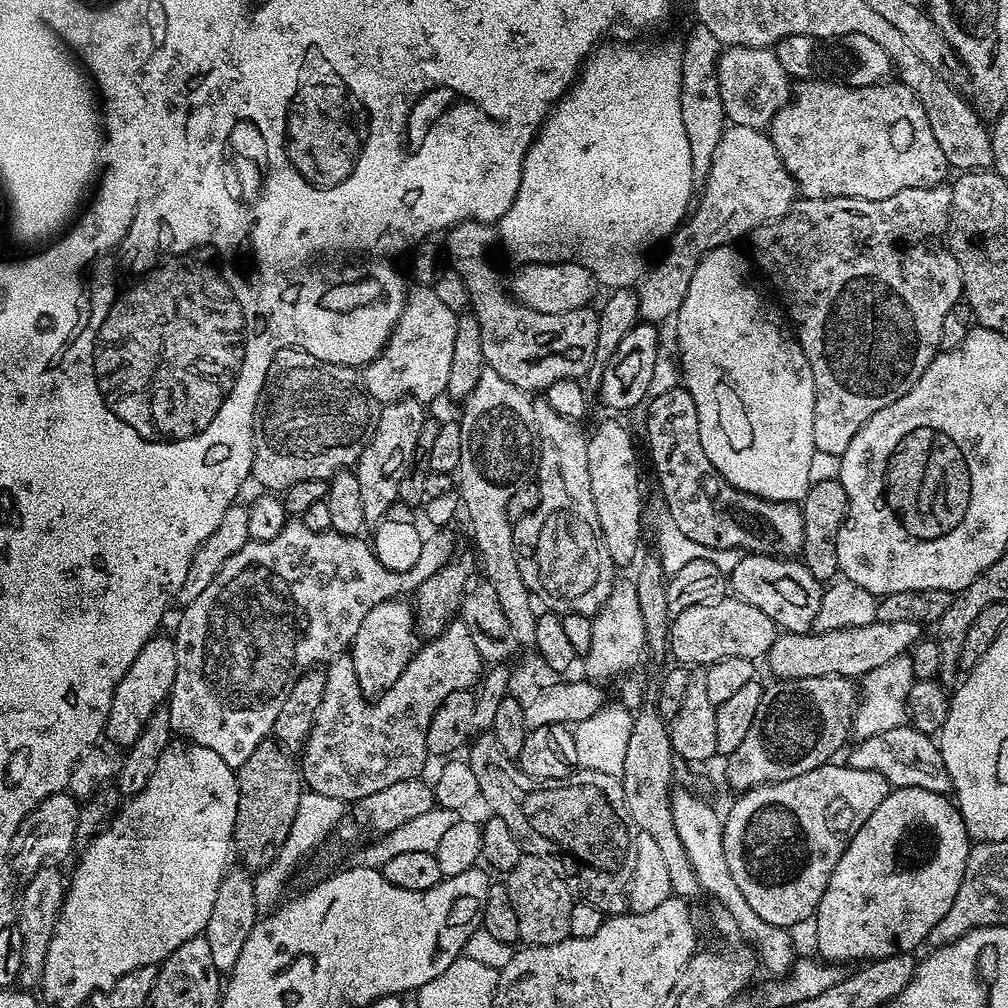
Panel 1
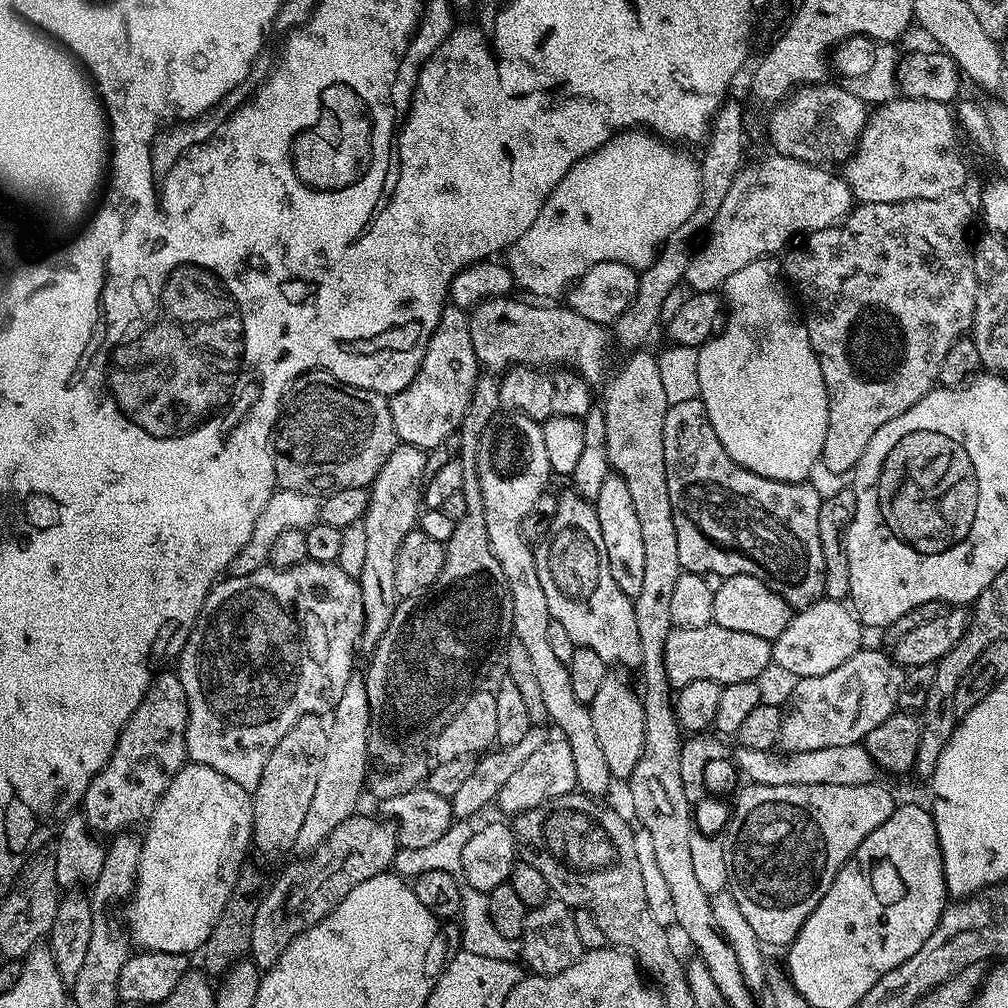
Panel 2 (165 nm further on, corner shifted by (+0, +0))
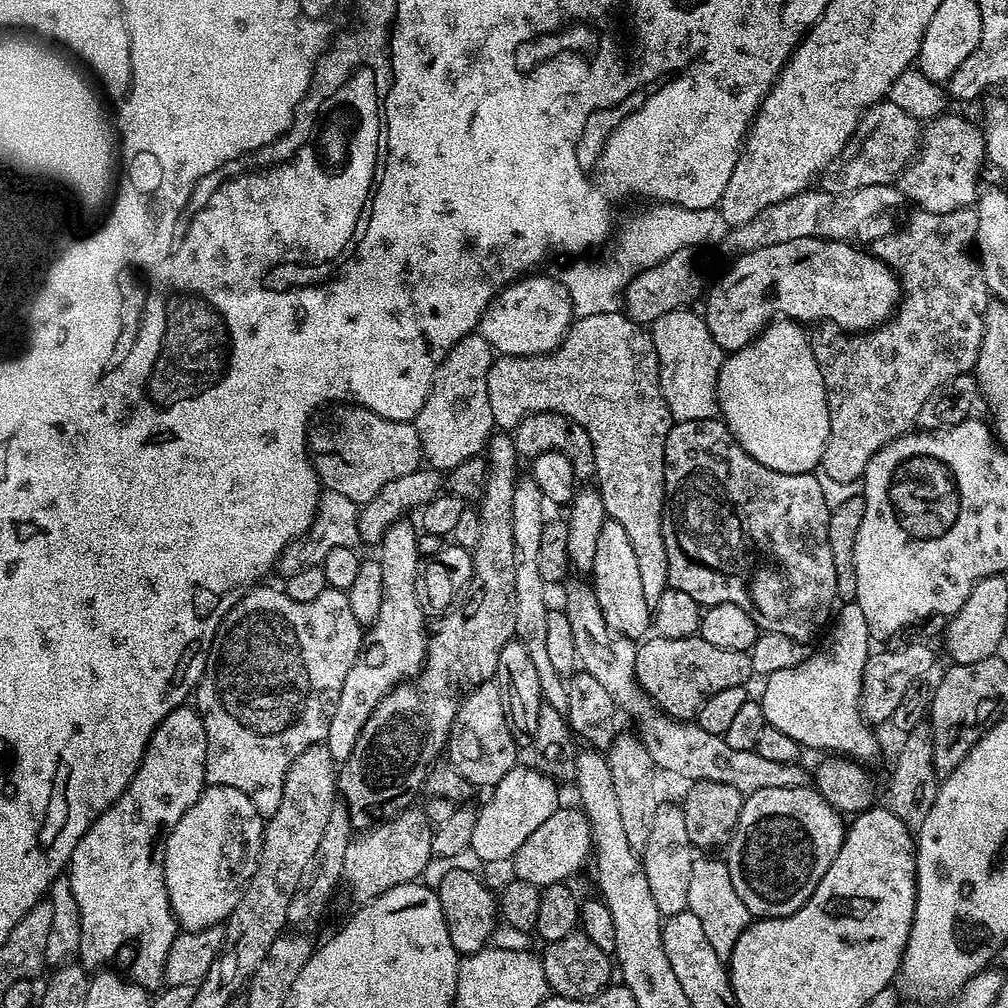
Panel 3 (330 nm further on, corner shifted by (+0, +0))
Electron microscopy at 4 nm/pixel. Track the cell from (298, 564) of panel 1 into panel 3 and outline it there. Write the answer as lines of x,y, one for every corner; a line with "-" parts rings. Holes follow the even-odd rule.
256,586
245,592
244,597
220,621
220,629
216,632
216,639
212,641
212,649
208,652
204,677
196,685
194,707
200,713
202,722
206,726
208,749
206,750
205,781
209,785
234,786
234,790
242,790
242,794
246,794
246,798
254,802
258,814
267,818
274,814
274,810
278,810
278,802
282,802
284,779
294,758
298,758
302,750
327,741
330,718
334,718
334,706
338,706
338,694
342,694
342,682
346,682
346,674
350,674
354,662
360,657
360,650
365,643
366,636
358,618
354,618
353,612
350,611
350,598
347,592
339,592
336,588
326,587
322,590
322,594
318,594
318,598
310,602
298,602
287,596
279,587
264,587

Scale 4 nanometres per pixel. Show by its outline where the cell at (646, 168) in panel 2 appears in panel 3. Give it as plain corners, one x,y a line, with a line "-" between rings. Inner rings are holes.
663,202
648,206
641,216
630,217
621,228
619,225
615,229
611,241
612,256
605,260
580,258
558,272
558,279
569,291
573,313
581,317
621,311
624,290
638,273
650,270
650,266
658,266
658,262
670,258
670,254
678,250
700,246
703,240
715,234
716,224
720,223
720,213
716,208
680,208
677,204

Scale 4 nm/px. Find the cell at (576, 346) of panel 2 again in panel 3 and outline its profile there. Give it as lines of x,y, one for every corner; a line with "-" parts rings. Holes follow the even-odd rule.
623,311
607,312
606,314
590,314
589,316
581,316
573,319
565,333
564,339
557,348
549,352
548,355
538,356
506,356
497,355
493,359
490,366
490,374
486,378
486,390
490,394
490,414
492,415
493,425
500,430
515,430
518,425
528,416
533,416
539,412
557,412
566,418
570,418
574,422
578,422
578,426
582,430
586,430
586,434
590,434
590,442
594,446
594,458
596,459
596,475
595,483
600,489
600,497
602,498
602,506
604,507
605,517
614,522
618,522
618,526
622,526
622,530
626,530
626,535
630,537
630,547
634,550
634,555
638,561
638,574
642,581
642,598
646,598
649,606
655,606
658,598
662,598
662,590
669,588
668,586
668,563
666,562
666,542
664,541
664,455
666,454
666,438
670,434
674,423
670,410
666,406
666,398
660,389
660,367
658,366
658,354
654,350
654,342
652,341
652,333
645,325
634,322

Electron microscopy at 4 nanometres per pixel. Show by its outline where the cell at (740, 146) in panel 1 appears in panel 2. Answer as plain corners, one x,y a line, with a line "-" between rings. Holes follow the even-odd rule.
769,155
761,164
749,163
741,167
722,206
718,206
718,214
703,237
704,245
695,249
684,275
692,292
723,289
726,278
742,270
742,266
750,266
750,262
762,256
775,257
789,247
788,240
794,239
799,232
807,234
831,228
852,211
852,188
843,175
836,173
835,176
819,164

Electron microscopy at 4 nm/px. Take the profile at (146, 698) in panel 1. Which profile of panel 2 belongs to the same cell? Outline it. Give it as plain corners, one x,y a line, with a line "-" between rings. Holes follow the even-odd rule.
161,671
152,681
138,710
134,710
130,722
126,722
114,746
114,754
86,790
82,813
88,827
97,833
117,834
131,829
131,824
143,825
188,760
186,690
182,690
179,675
168,671

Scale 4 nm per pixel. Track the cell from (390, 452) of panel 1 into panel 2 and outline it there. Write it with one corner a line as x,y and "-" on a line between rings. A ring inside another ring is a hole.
400,442
386,460
386,466
378,470
376,481
370,486
368,511
362,521
366,530
366,562
362,566
362,574
358,577
364,607
364,629
360,631
360,638
363,647
366,646
365,649
375,648
386,626
390,626
390,618
398,603
394,586
398,546
402,546
402,538
406,538
406,534
410,534
417,527
422,515
425,483
425,449

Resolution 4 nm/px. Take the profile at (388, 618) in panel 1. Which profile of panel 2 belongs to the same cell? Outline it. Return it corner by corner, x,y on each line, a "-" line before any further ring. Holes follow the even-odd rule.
353,678
348,681
346,690
342,690
342,698
338,698
331,710
327,725
328,741
326,755
322,758
322,774
318,774
318,787
314,789
314,798
306,809
306,819
298,829
294,845
295,851
300,851
299,855
304,858
322,846
336,827
357,815
360,795
365,795
366,792
366,781
370,775
368,741
372,715
363,679

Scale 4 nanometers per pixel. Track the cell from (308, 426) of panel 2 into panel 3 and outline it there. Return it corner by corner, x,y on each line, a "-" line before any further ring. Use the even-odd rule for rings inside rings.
345,403
332,410
308,434
312,465
327,491
346,494
346,498
362,506
370,502
386,482
394,482
402,478
402,474
410,474
421,467
422,449
415,423
382,418
359,404

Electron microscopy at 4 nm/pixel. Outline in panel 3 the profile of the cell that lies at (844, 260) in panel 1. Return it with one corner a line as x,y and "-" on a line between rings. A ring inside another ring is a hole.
959,208
946,214
921,211
904,225
888,233
879,245
878,255
897,276
902,285
902,303
891,320
866,332
849,334
824,326
814,336
812,349
826,386
830,438
820,459
820,467
837,482
859,480
864,467
890,441
913,431
918,412
926,400
937,395
943,386
951,385
956,376
971,373
982,346
984,315
990,293
986,278
974,251
976,213
972,208

